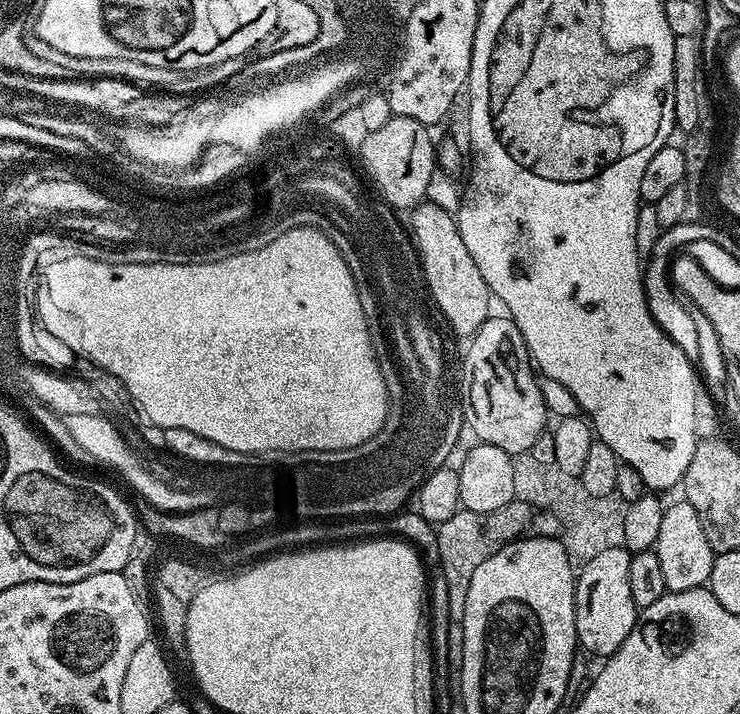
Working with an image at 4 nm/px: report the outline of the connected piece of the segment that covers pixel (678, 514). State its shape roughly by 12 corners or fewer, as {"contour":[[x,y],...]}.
{"contour":[[690,502],[665,507],[654,551],[670,592],[705,587],[717,557]]}

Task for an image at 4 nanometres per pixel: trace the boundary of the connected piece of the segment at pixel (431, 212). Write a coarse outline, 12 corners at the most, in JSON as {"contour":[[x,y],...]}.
{"contour":[[421,202],[410,235],[431,303],[470,338],[490,293],[453,213]]}

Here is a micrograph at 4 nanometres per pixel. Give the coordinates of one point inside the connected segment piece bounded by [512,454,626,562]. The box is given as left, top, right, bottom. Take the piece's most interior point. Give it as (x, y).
(589, 524)

